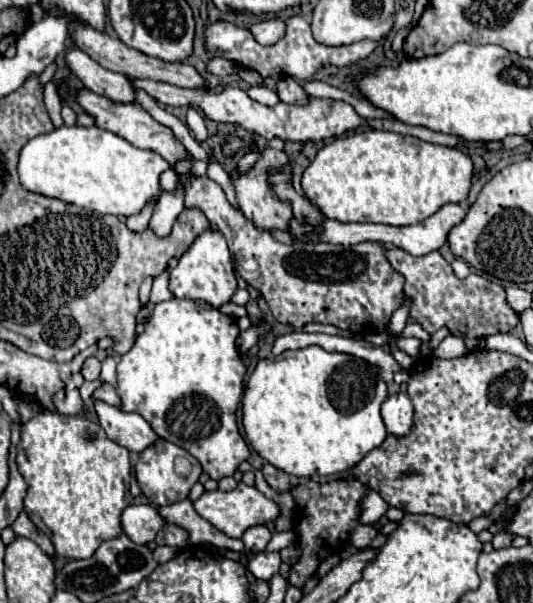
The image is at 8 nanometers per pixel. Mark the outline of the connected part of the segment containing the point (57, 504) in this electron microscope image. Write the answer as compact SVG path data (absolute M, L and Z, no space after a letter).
M42 411L22 425L16 462L28 483L24 511L52 539L58 555L88 559L102 541L124 533L120 517L126 509L124 481L132 471L130 451L110 441L98 423Z

